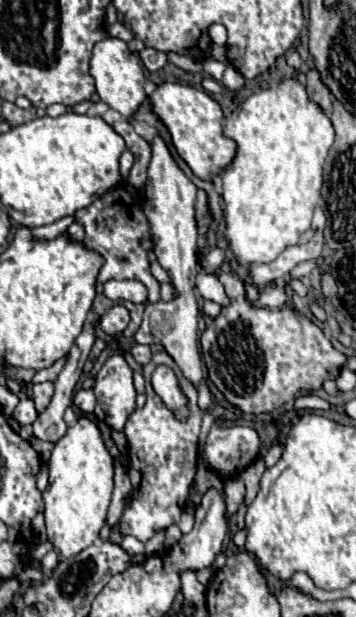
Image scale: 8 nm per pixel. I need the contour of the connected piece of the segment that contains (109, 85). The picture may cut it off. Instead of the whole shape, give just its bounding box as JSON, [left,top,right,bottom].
[89,36,147,118]

